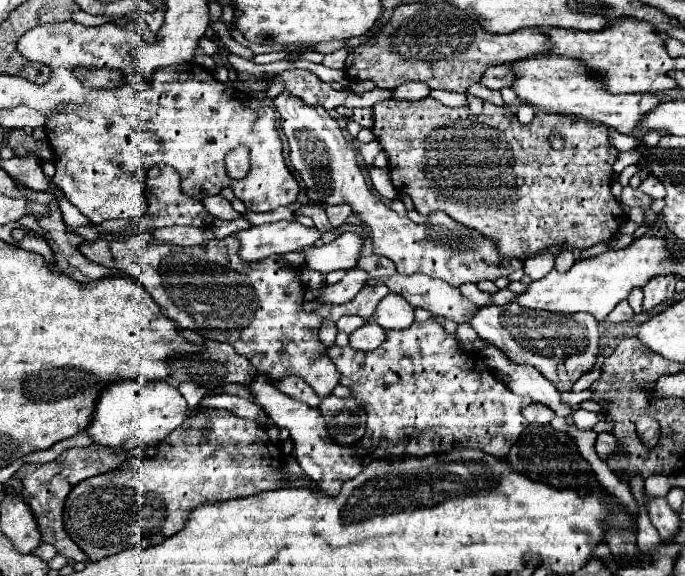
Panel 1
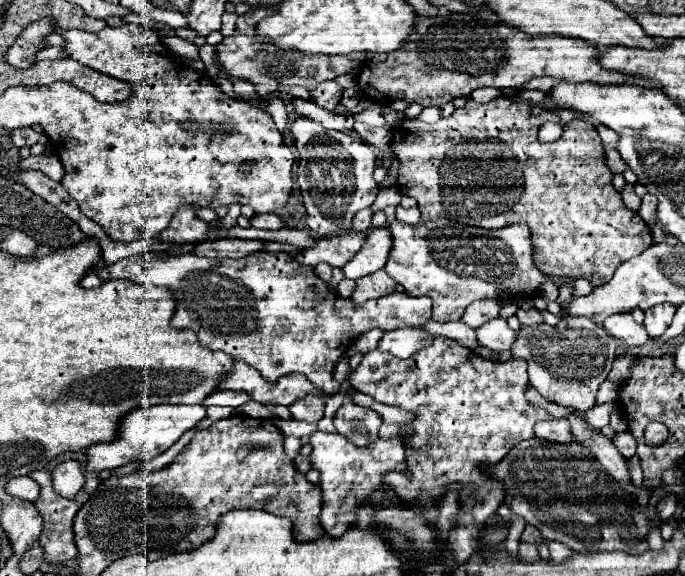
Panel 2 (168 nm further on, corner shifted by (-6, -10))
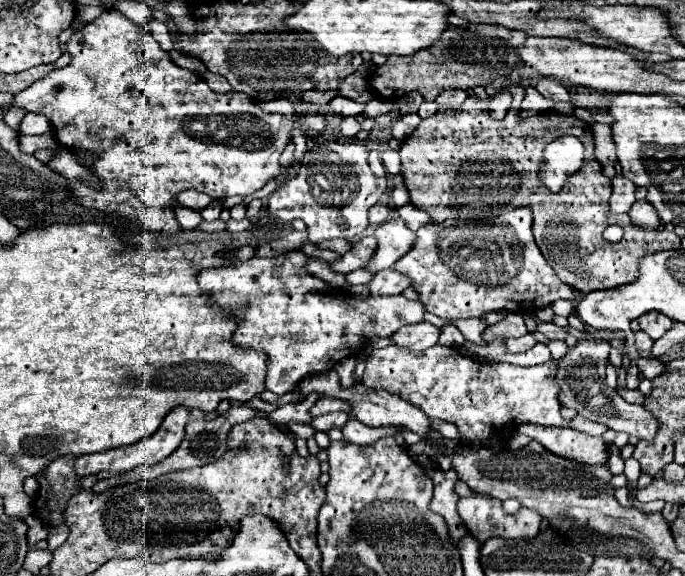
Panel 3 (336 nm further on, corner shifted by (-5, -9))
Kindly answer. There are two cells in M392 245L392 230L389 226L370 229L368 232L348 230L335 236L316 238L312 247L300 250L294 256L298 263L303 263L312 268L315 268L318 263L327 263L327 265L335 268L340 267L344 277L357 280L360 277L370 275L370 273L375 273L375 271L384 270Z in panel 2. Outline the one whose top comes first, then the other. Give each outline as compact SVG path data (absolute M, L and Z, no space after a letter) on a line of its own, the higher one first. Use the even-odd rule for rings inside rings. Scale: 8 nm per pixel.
M389 226L368 230L367 238L363 247L361 247L358 253L355 254L355 257L351 259L351 262L347 262L346 266L343 266L342 272L345 275L344 277L357 280L360 277L370 275L370 273L375 273L375 271L384 270L392 245L392 230L390 230Z
M348 230L335 236L316 238L315 244L294 254L298 263L315 268L318 263L343 268L363 247L368 232Z

